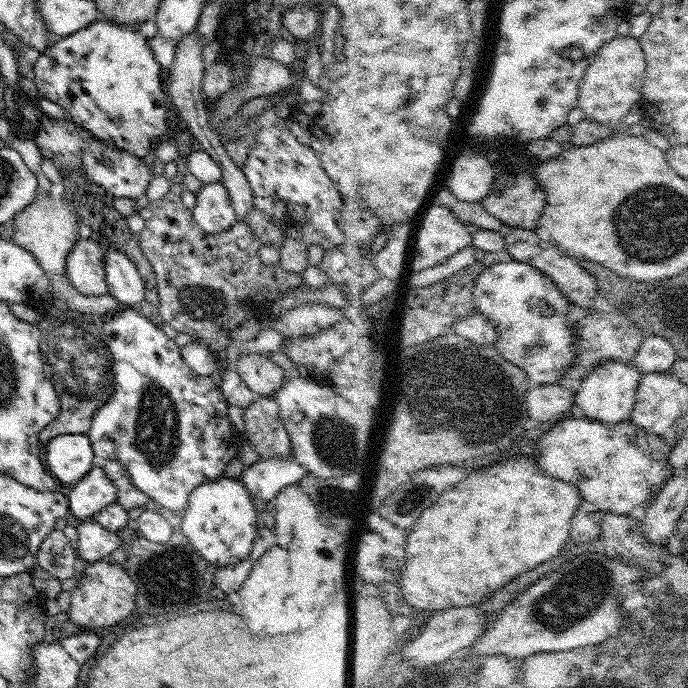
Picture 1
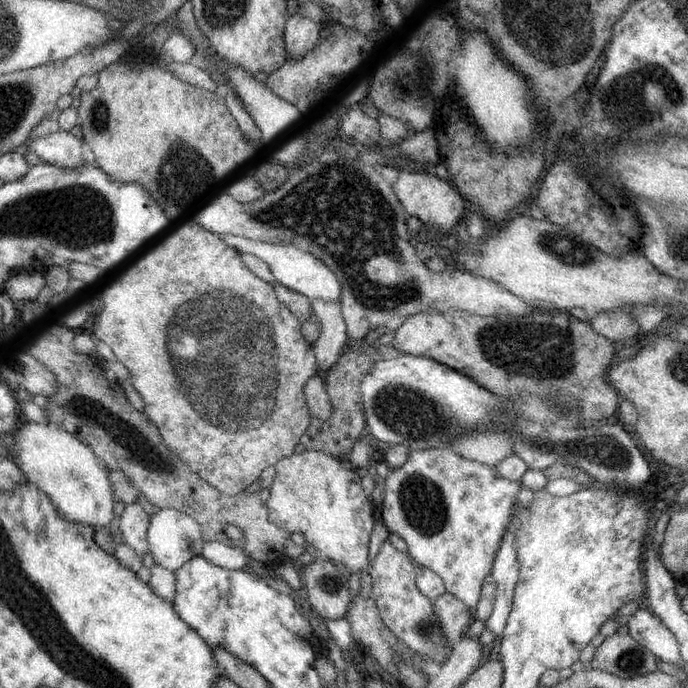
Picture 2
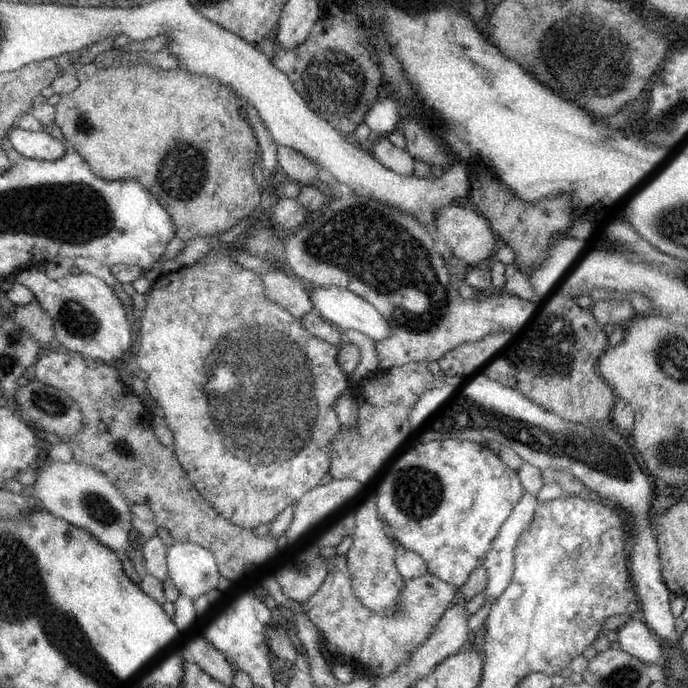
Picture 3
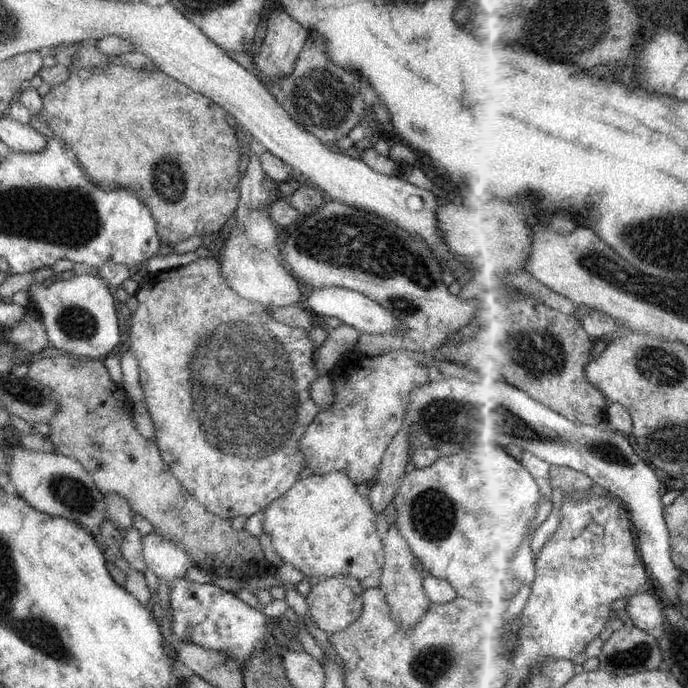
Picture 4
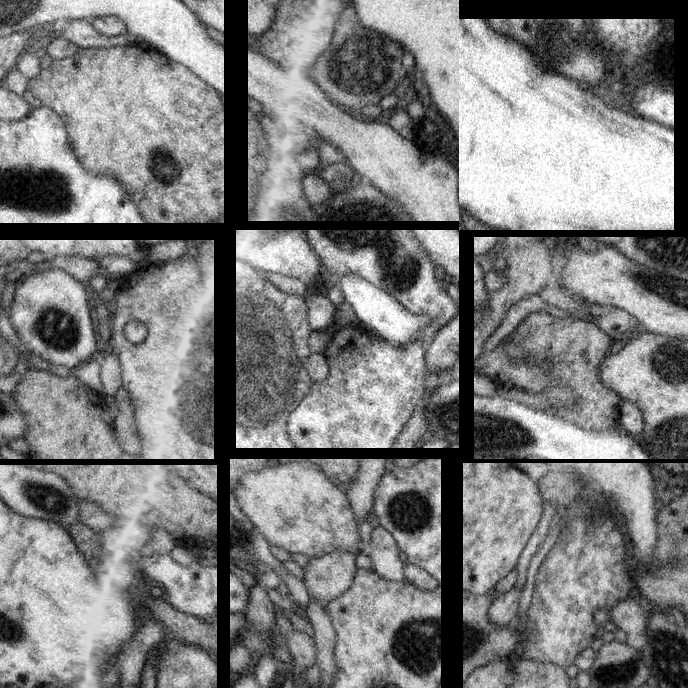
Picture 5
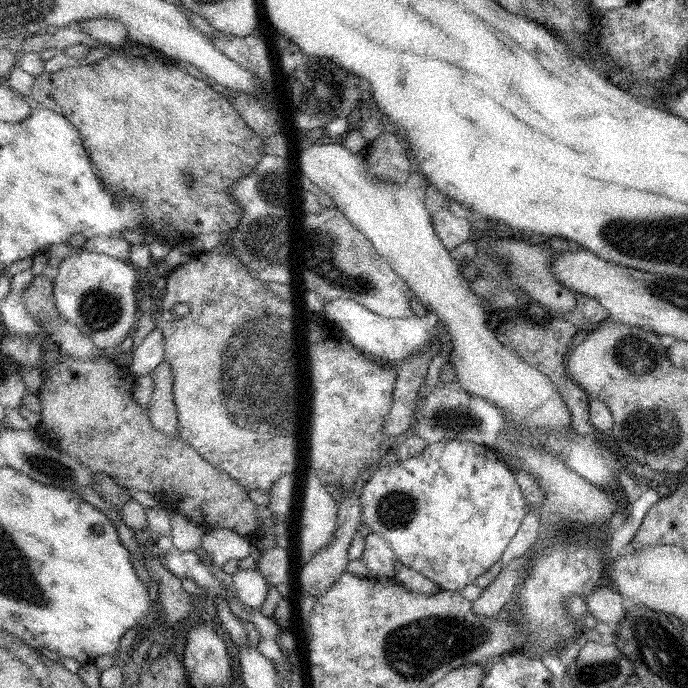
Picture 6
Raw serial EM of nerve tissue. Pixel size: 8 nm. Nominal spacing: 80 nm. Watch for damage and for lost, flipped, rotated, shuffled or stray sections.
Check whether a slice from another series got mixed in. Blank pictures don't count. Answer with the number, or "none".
1

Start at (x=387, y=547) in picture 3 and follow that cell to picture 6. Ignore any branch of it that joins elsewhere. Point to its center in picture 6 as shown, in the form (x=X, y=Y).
(x=378, y=555)

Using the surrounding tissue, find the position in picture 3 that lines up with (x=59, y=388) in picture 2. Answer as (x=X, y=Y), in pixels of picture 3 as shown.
(x=93, y=431)

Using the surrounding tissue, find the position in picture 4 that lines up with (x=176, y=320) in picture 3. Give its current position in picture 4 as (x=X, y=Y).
(x=163, y=318)

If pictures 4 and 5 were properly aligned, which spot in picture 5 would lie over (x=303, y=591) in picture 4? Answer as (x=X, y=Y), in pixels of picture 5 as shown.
(x=293, y=567)

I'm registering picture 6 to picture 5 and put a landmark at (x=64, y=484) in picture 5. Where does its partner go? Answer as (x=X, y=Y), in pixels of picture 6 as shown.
(x=86, y=463)

